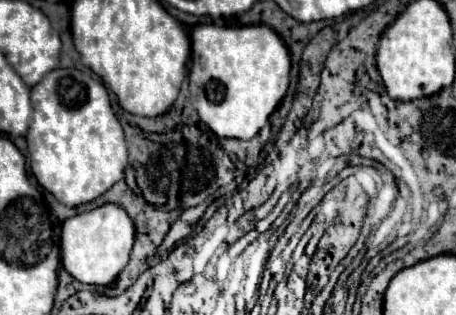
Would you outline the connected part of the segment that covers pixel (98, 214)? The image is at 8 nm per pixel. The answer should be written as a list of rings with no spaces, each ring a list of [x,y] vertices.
[[[104,203],[92,211],[74,215],[62,223],[62,265],[80,283],[108,285],[128,263],[134,233],[130,215],[116,203]]]

